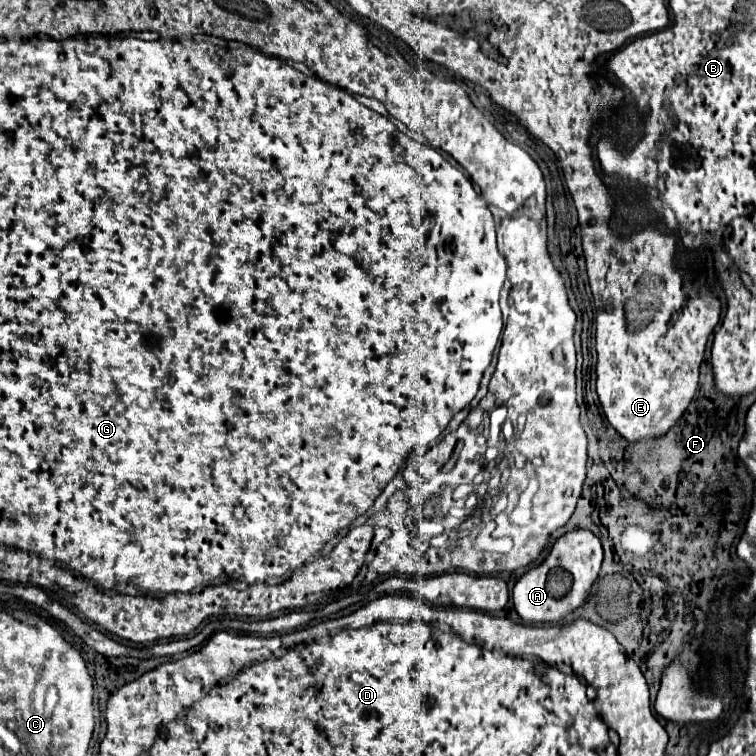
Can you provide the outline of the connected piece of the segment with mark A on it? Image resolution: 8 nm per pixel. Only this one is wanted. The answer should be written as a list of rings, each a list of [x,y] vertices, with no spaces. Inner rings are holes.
[[[574,529],[564,533],[554,541],[548,557],[538,567],[524,573],[514,585],[514,593],[512,593],[514,609],[528,623],[560,621],[564,615],[568,615],[568,611],[574,611],[586,601],[590,587],[598,577],[600,563],[602,563],[602,545],[592,531]],[[558,567],[568,571],[572,579],[560,579],[560,571],[554,571]]]

